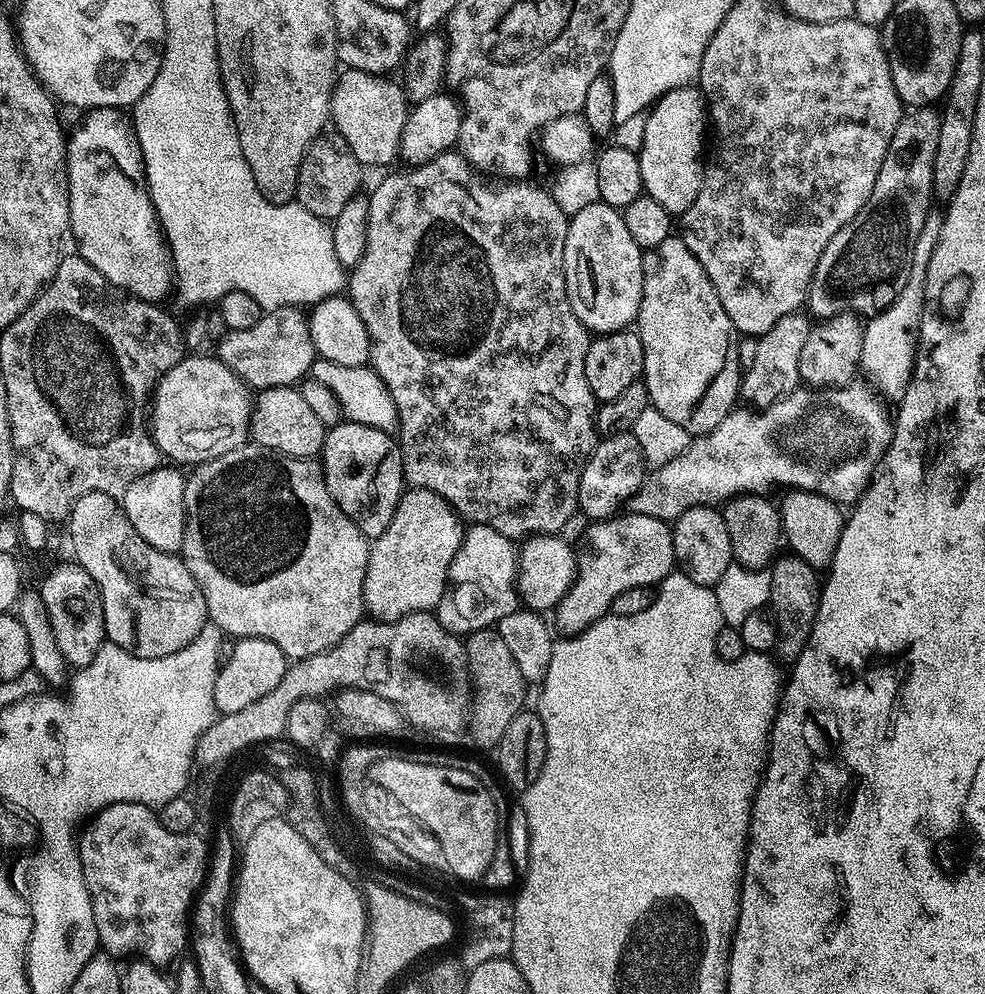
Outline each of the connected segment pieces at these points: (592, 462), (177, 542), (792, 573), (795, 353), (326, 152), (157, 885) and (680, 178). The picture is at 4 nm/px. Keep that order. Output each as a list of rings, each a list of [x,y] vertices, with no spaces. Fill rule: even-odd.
[[[632,431],[603,437],[590,454],[578,482],[578,508],[585,521],[611,520],[638,494],[646,475],[646,461]]]
[[[161,466],[134,478],[126,486],[122,497],[122,507],[130,526],[163,552],[179,553],[184,546],[184,482],[185,473],[179,467]]]
[[[791,554],[777,555],[770,568],[770,615],[776,625],[776,647],[781,661],[794,662],[808,645],[820,605],[822,580],[817,569]],[[772,608],[772,609],[771,609]],[[784,659],[784,660],[783,660]]]
[[[803,311],[791,312],[789,316],[778,318],[778,322],[774,322],[774,326],[770,326],[770,330],[766,330],[766,334],[756,340],[754,362],[743,369],[740,381],[740,396],[748,399],[747,403],[753,409],[769,408],[783,396],[789,396],[801,387],[798,357],[802,354],[802,346],[811,329],[809,317]]]
[[[334,130],[325,131],[312,139],[302,158],[298,170],[295,203],[310,210],[310,214],[314,214],[319,220],[331,222],[346,206],[346,202],[361,191],[360,172],[362,165],[358,158],[354,158],[350,146],[346,146],[346,138],[342,138]]]
[[[122,802],[121,804],[112,804],[108,808],[103,808],[101,812],[97,812],[95,816],[87,821],[88,829],[81,831],[78,836],[78,851],[80,853],[80,865],[82,866],[82,874],[84,881],[88,887],[90,894],[90,902],[92,903],[92,913],[94,914],[94,926],[98,930],[98,938],[100,939],[99,947],[103,949],[108,956],[120,958],[120,956],[128,956],[133,952],[133,957],[139,958],[141,961],[147,961],[157,966],[165,966],[180,951],[187,949],[190,944],[190,913],[194,907],[194,901],[200,891],[201,884],[204,883],[205,875],[208,871],[208,861],[210,859],[210,848],[200,836],[196,836],[195,831],[191,832],[175,832],[174,830],[166,830],[166,826],[162,826],[159,815],[153,809],[147,808],[145,804],[131,804],[130,802]]]
[[[696,86],[670,90],[647,113],[645,137],[638,153],[641,182],[643,191],[667,212],[682,214],[698,198],[706,163],[704,124],[706,128],[706,101]]]

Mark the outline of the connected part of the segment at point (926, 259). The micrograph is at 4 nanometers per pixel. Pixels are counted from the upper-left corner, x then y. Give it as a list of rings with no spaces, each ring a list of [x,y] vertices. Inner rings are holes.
[[[929,211],[926,222],[922,226],[922,234],[918,234],[918,242],[914,242],[914,254],[910,262],[906,286],[902,286],[902,294],[898,294],[898,298],[894,298],[894,302],[890,302],[886,310],[882,310],[864,324],[864,341],[860,355],[863,371],[866,370],[872,375],[873,380],[881,388],[879,391],[885,397],[888,395],[892,402],[898,402],[904,396],[906,386],[912,377],[912,368],[916,365],[916,345],[920,339],[926,270],[930,266],[934,246],[938,246],[938,234],[942,230],[943,221],[943,215],[939,211]]]

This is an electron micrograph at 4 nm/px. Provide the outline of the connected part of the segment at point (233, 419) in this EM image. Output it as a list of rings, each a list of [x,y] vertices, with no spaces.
[[[185,355],[160,379],[150,400],[150,431],[169,461],[195,466],[241,447],[249,439],[253,393],[215,355]]]

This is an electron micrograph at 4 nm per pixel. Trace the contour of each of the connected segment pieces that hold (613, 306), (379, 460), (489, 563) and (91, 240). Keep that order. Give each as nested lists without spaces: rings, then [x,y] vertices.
[[[599,202],[570,216],[564,277],[570,306],[589,333],[623,332],[635,321],[642,302],[644,252],[626,230],[621,209]]]
[[[344,420],[324,433],[322,467],[326,486],[342,514],[346,514],[364,536],[381,536],[386,526],[390,526],[400,497],[406,491],[399,443],[374,426]]]
[[[472,524],[463,533],[458,550],[448,567],[448,586],[434,609],[436,620],[448,632],[464,638],[470,632],[492,628],[518,607],[516,573],[518,548],[509,537],[490,530],[490,526]]]
[[[90,108],[66,140],[68,158],[68,201],[70,202],[70,226],[74,248],[78,255],[98,274],[124,292],[139,300],[164,302],[174,288],[172,254],[164,238],[164,229],[152,205],[148,193],[148,180],[144,177],[144,159],[140,143],[132,126],[129,113],[119,108]]]

